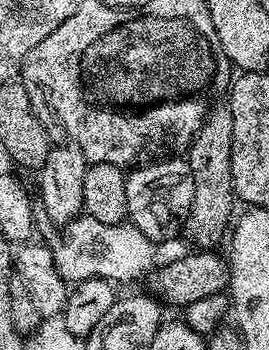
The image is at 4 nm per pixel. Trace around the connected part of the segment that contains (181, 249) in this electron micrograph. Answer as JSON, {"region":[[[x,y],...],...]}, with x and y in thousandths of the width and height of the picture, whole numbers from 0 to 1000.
{"region":[[[301,617],[279,623],[227,669],[238,671],[208,694],[190,694],[186,711],[216,777],[257,811],[309,811],[338,794],[383,794],[405,809],[532,797],[584,760],[632,754],[706,714],[706,703],[680,691],[680,677],[569,691],[472,629],[439,640],[387,640],[379,629]]]}

